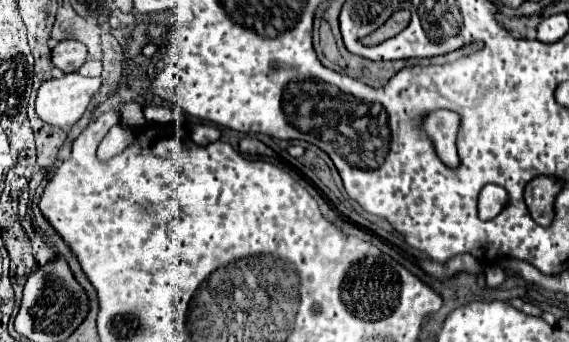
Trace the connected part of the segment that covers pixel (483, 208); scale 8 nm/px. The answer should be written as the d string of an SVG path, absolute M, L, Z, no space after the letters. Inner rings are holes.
M486 185L478 197L478 216L483 221L494 219L506 205L508 195L498 185Z

